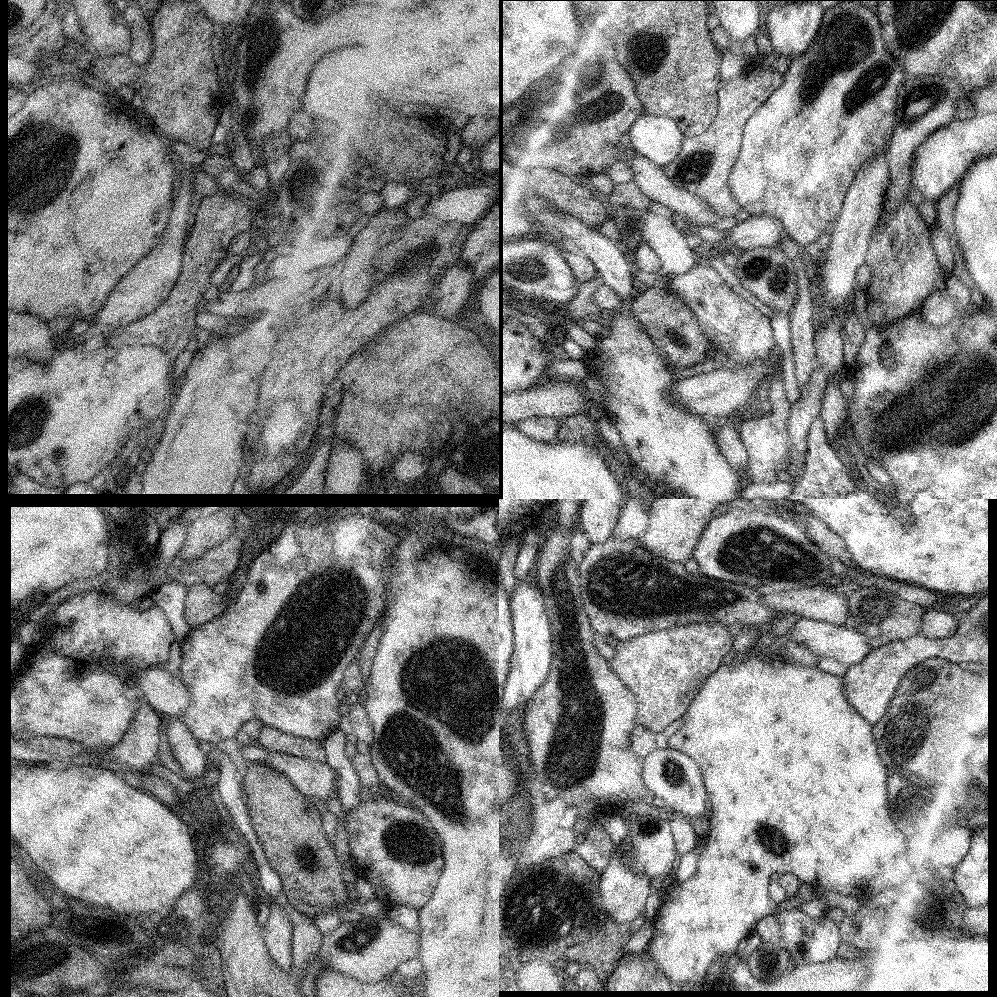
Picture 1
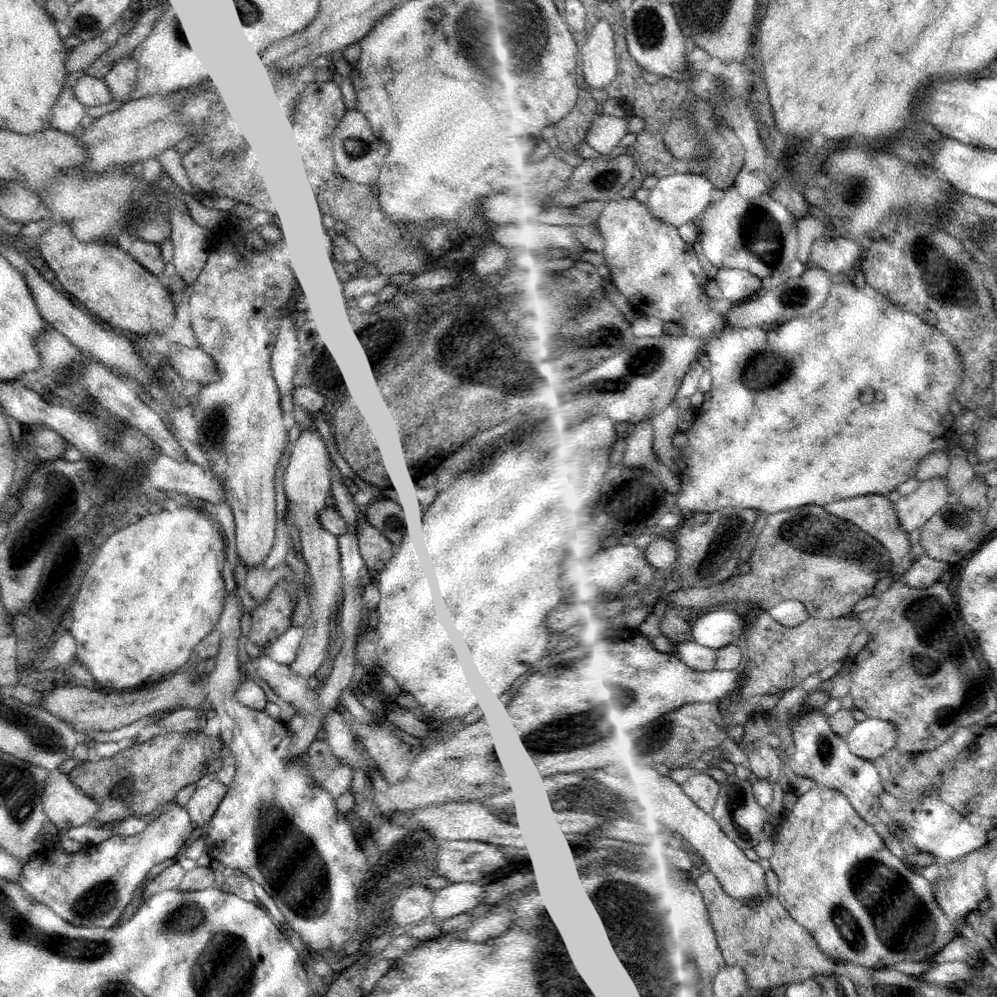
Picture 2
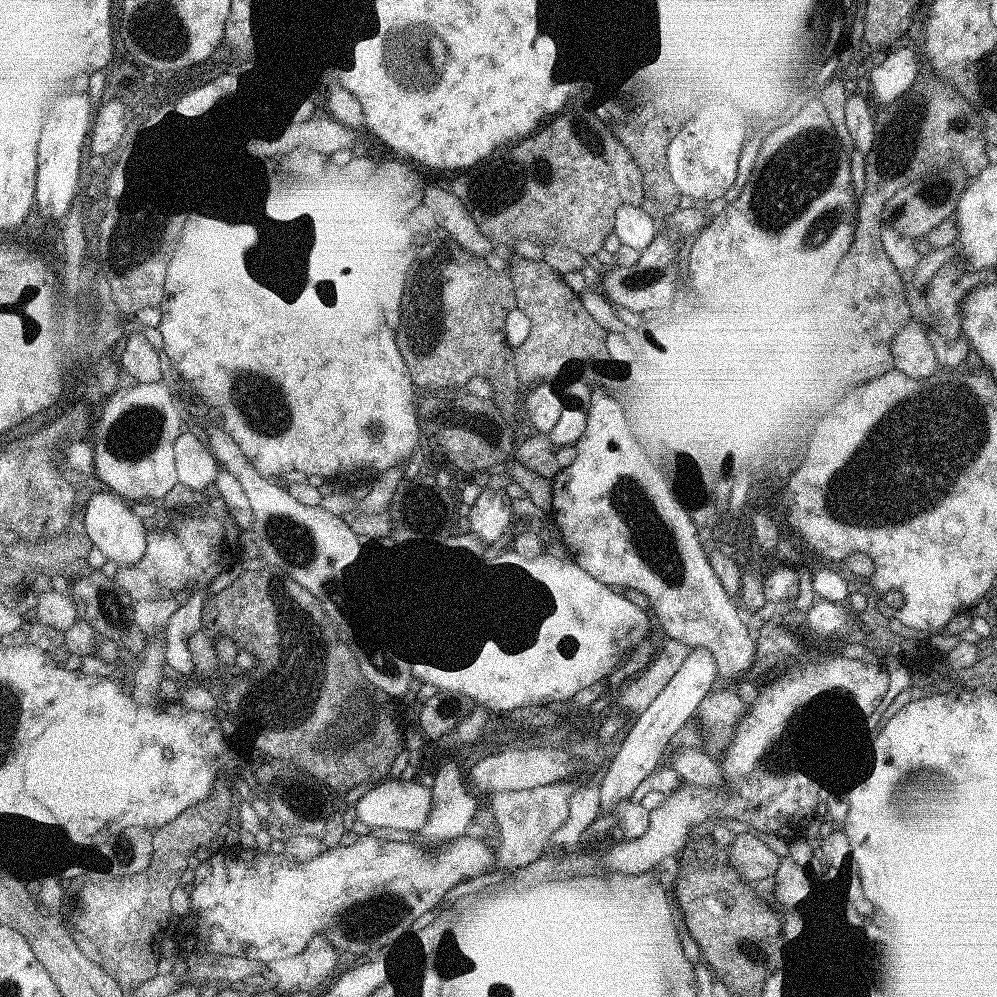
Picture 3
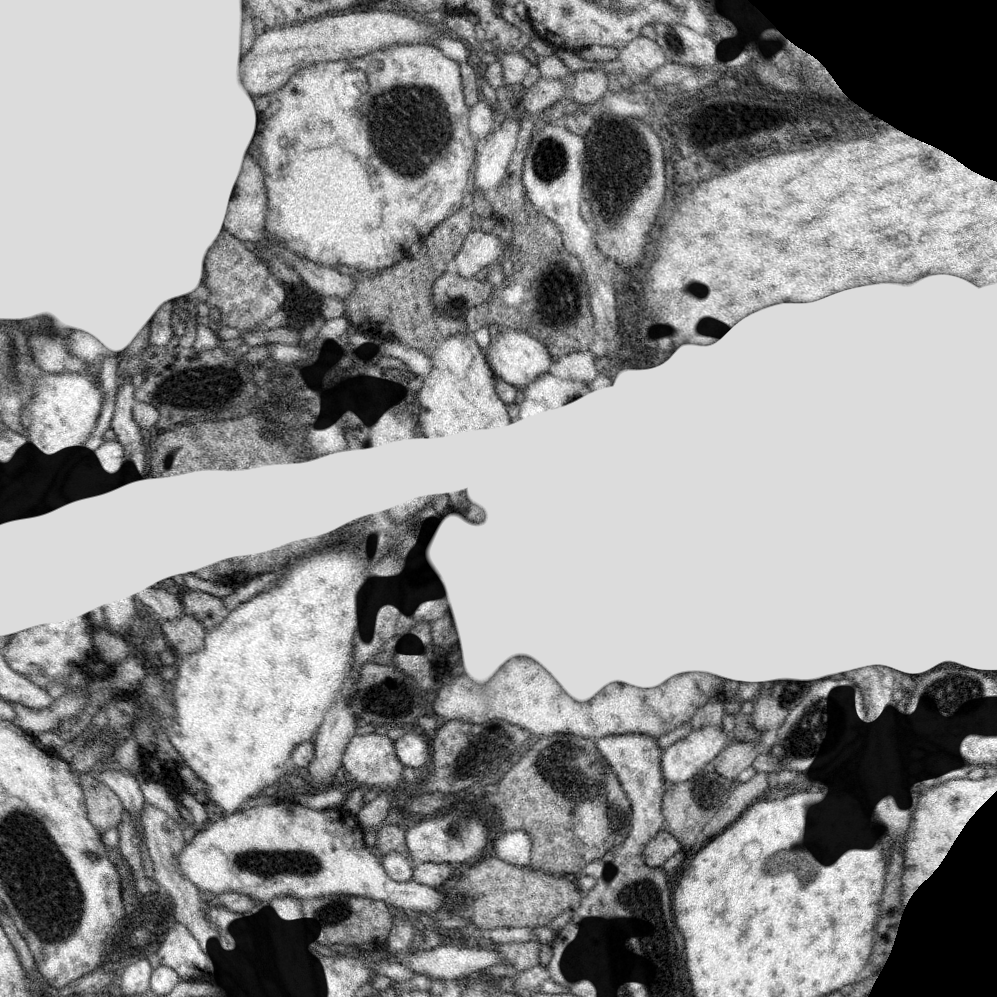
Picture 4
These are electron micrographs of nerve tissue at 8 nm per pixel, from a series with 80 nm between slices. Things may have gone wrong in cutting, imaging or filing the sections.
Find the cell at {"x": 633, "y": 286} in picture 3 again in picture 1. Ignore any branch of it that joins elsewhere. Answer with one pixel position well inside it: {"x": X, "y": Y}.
{"x": 702, "y": 167}

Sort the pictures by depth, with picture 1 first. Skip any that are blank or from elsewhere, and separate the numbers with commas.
1, 4, 2, 3

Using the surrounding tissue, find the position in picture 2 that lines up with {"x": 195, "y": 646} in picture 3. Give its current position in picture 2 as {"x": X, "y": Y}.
{"x": 550, "y": 252}

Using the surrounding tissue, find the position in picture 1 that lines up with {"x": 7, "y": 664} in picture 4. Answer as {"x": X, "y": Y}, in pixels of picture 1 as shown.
{"x": 121, "y": 731}

